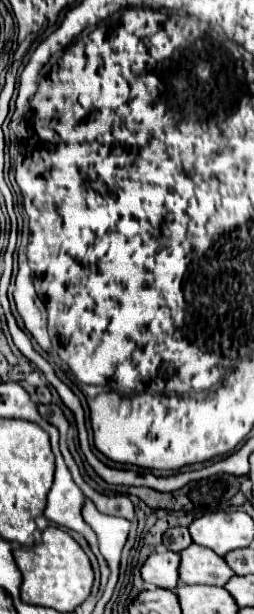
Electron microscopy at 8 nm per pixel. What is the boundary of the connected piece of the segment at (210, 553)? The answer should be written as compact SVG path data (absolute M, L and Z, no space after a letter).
M192 544L180 554L182 554L180 580L184 584L224 586L234 576L234 570L226 564L226 560L210 548Z

